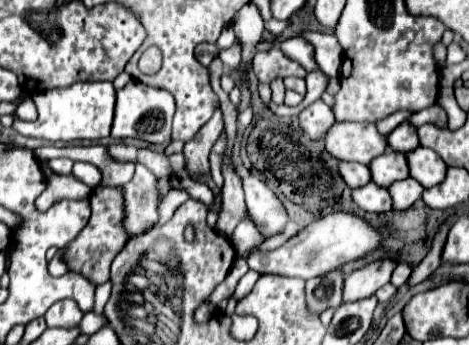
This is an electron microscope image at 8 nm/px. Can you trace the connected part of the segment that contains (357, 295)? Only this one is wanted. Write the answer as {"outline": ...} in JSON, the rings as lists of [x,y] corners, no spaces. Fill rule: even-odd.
{"outline":[[[383,259],[383,261],[373,261],[363,269],[357,269],[351,275],[347,275],[343,285],[343,303],[363,301],[371,297],[379,287],[389,283],[393,269],[395,261]]]}

